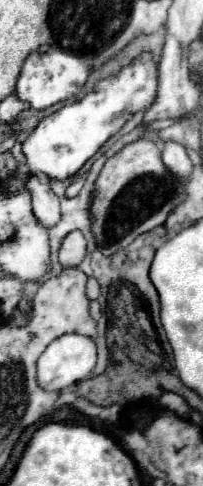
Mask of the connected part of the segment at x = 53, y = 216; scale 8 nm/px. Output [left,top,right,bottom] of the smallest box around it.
[25,176,59,226]

